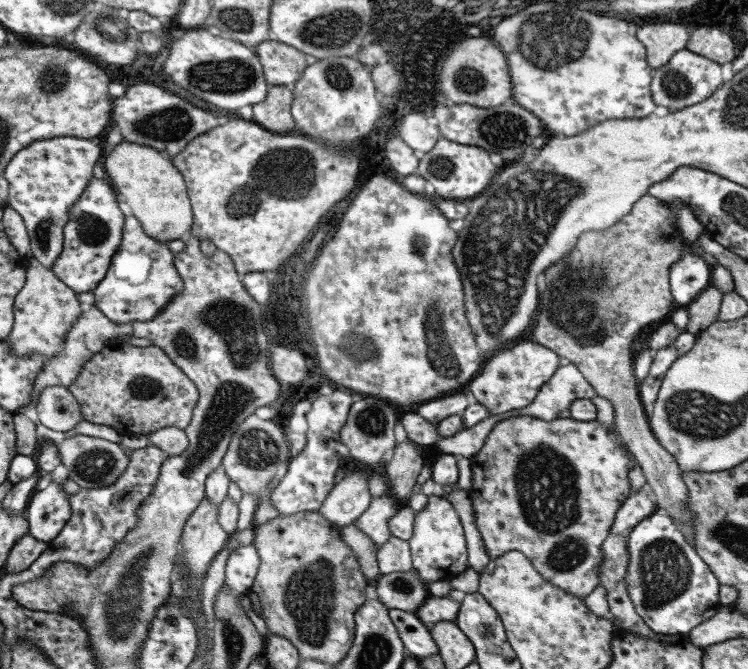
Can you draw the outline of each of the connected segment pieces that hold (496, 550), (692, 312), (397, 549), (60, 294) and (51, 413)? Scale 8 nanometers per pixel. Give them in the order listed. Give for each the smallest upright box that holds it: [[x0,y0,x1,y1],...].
[[467,416,635,598],[685,287,723,334],[375,535,412,575],[2,257,82,360],[35,385,83,432]]

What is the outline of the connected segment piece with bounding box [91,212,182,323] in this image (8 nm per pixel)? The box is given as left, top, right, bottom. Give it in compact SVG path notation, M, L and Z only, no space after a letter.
M131 214L124 215L121 241L105 276L92 290L94 306L116 323L147 322L169 300L182 291L182 280L173 264L174 254L167 244L151 239Z

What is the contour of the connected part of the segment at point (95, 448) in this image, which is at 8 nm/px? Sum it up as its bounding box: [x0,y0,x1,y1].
[57,434,128,490]

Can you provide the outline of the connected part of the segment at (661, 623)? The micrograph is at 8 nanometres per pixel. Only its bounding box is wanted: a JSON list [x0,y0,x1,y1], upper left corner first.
[624,512,720,635]

